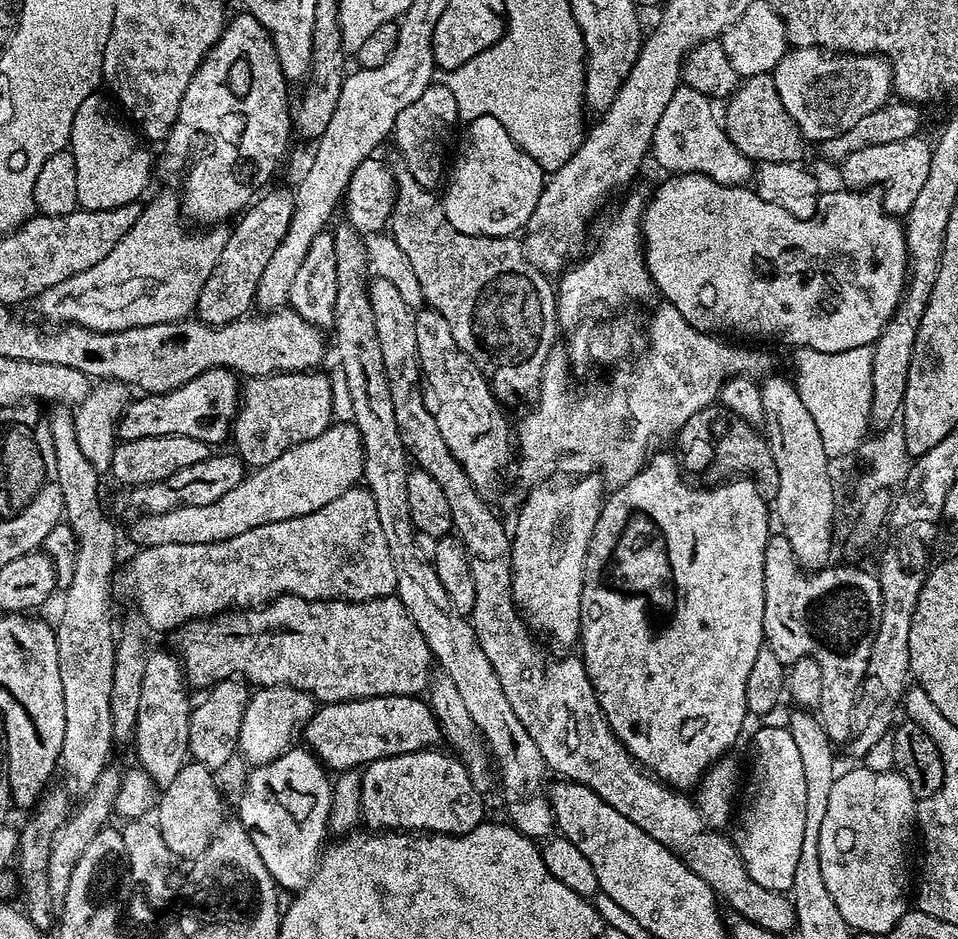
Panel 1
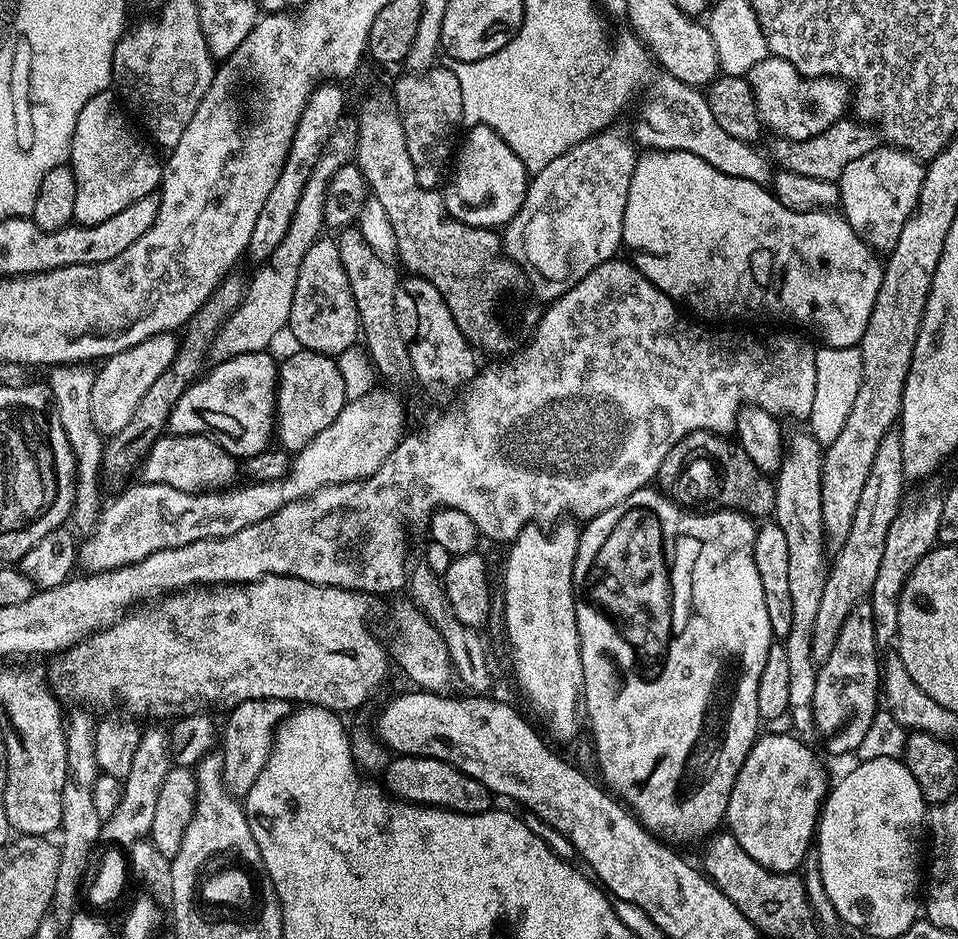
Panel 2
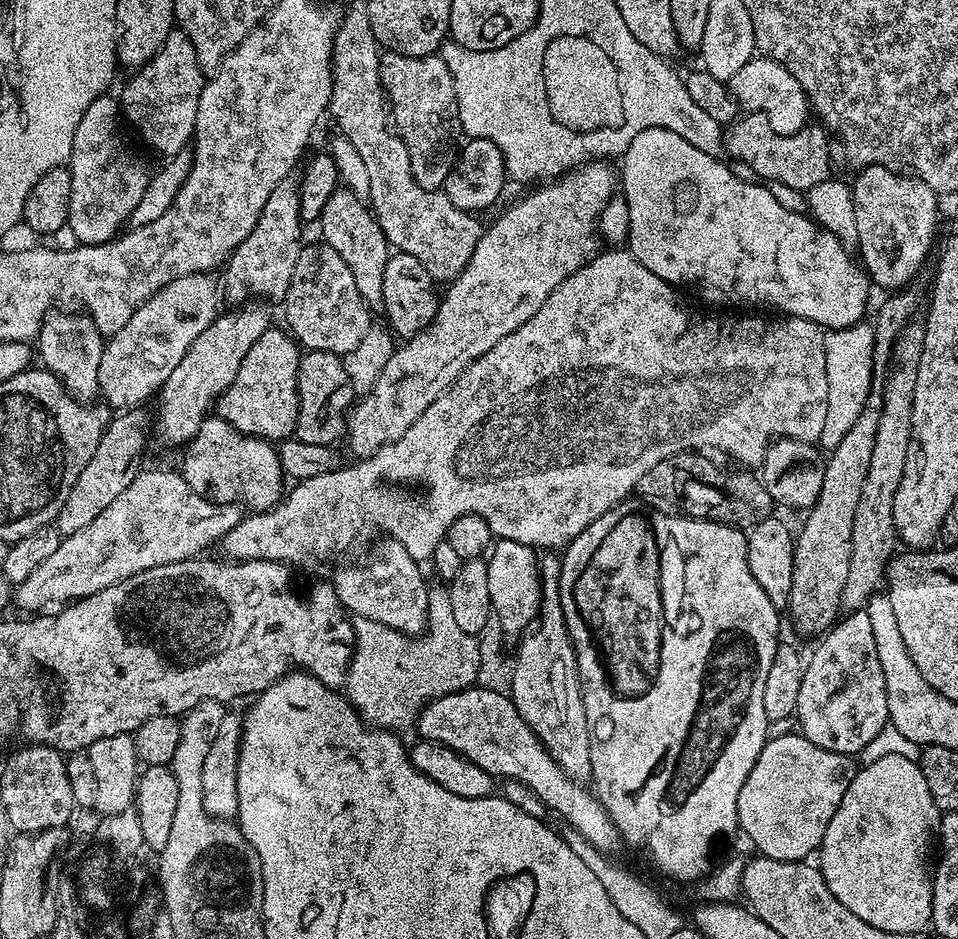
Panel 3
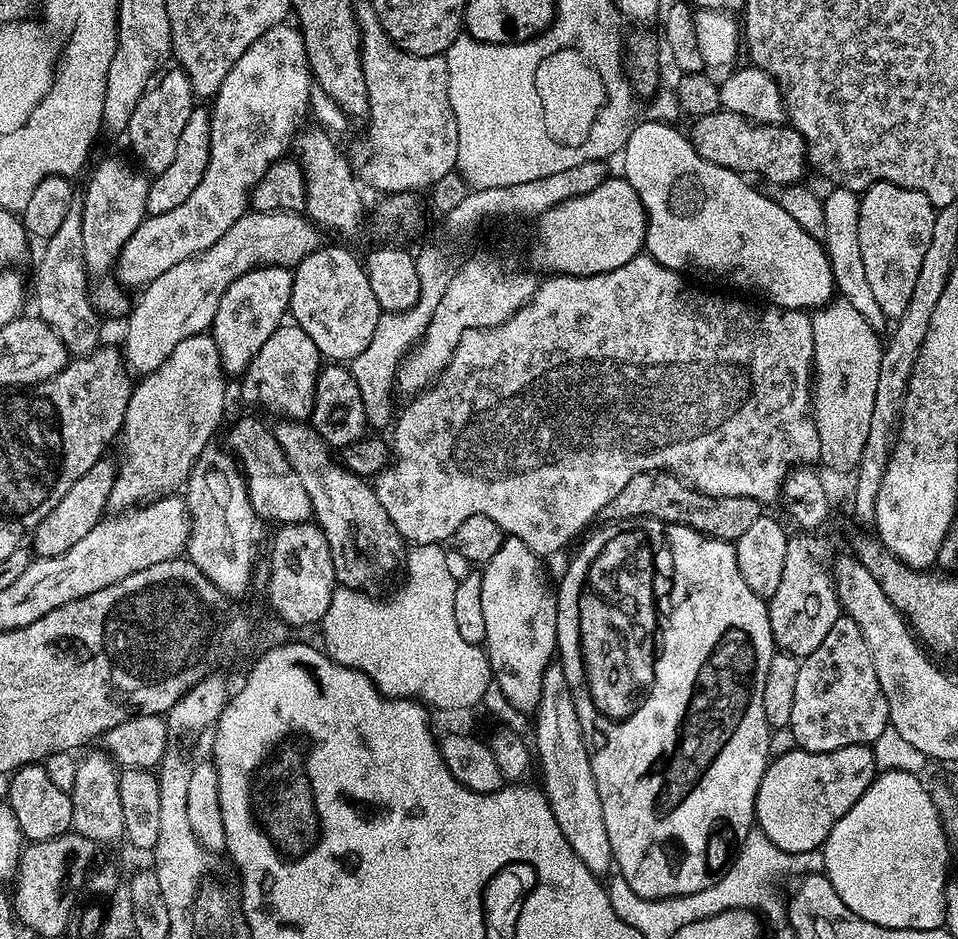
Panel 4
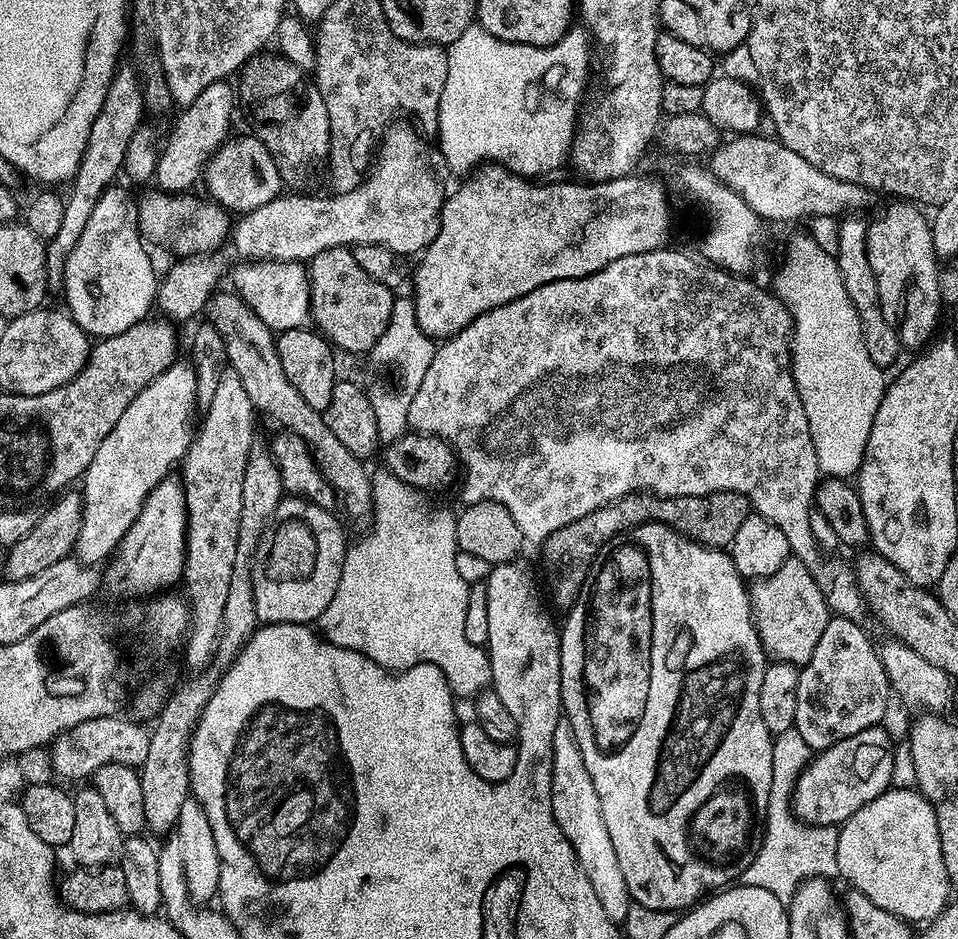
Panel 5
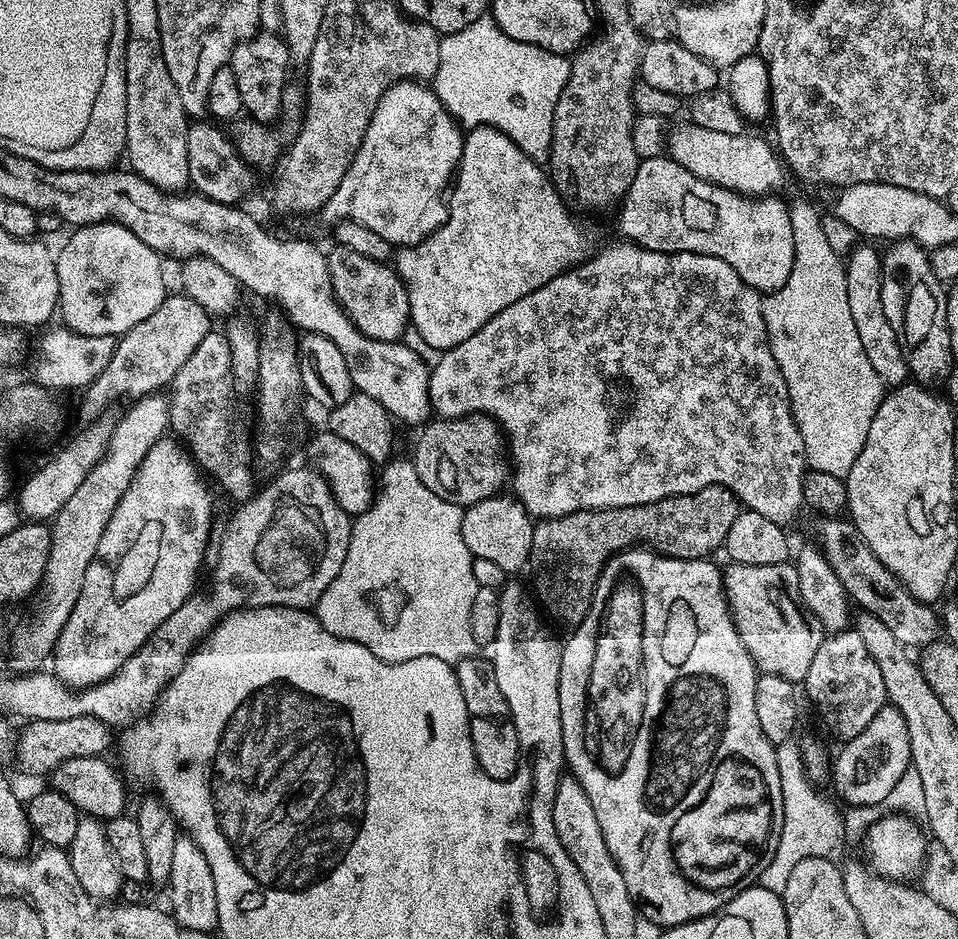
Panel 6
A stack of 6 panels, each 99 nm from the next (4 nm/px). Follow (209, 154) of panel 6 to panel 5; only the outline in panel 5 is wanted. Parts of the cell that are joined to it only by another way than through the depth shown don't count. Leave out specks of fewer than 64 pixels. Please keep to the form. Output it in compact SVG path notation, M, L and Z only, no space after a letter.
M252 134L242 137L241 140L225 140L224 145L208 159L202 184L203 187L208 187L207 195L232 214L258 210L258 206L274 202L274 198L278 198L286 188L284 180L278 174L278 166L274 166L270 150L266 150L266 146L262 146L262 142Z

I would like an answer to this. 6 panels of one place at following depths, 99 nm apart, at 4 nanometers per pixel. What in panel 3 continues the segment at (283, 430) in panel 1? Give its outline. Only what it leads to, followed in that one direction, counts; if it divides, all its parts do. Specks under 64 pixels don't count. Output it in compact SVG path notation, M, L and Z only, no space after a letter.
M305 351L300 358L298 366L298 422L296 423L295 439L311 444L335 445L336 439L343 437L346 432L346 421L350 415L350 409L354 404L354 393L350 378L346 374L346 366L343 359L335 356L333 352L309 352Z

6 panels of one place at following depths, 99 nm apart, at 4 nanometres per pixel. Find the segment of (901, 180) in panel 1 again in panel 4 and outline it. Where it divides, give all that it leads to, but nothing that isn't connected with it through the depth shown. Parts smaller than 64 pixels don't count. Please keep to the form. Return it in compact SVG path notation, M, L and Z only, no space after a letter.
M890 182L871 184L869 188L864 189L860 196L860 209L858 210L858 246L862 246L862 262L866 265L866 279L870 281L874 298L878 302L878 310L882 310L882 314L889 321L895 322L900 319L902 314L906 314L906 306L910 303L910 294L914 291L914 282L918 282L918 270L922 267L922 258L926 258L926 249L930 247L930 238L934 235L934 218L936 217L937 211L936 207L930 202L930 198L926 198L926 194L922 194L918 190L894 186Z

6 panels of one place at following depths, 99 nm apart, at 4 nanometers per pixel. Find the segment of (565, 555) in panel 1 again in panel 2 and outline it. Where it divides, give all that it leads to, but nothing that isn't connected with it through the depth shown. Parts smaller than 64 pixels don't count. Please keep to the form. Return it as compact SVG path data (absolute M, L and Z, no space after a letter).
M556 522L549 528L526 524L507 545L508 557L504 560L504 632L512 647L512 668L516 671L514 684L517 689L520 687L524 691L533 710L544 719L549 732L547 735L553 741L572 740L579 734L580 724L582 728L584 675L576 621L576 599L572 589L574 558L578 554L581 529L575 526L572 522Z

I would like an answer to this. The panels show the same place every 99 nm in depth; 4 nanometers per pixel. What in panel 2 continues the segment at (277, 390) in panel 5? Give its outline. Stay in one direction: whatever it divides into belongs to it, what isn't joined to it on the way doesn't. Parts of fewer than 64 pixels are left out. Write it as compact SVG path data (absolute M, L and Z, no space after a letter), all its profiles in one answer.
M411 599L396 600L392 604L392 644L390 640L390 656L396 664L413 680L415 687L422 692L438 692L447 693L448 688L454 684L454 673L452 670L452 659L446 650L446 642L442 638L442 634L438 634L438 630L426 618L426 614L422 614L422 610L412 603Z

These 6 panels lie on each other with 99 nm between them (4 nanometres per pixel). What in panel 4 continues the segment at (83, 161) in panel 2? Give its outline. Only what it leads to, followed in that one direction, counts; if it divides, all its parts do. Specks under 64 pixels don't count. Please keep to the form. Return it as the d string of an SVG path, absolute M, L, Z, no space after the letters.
M108 156L93 170L84 192L82 188L82 250L84 263L93 277L113 271L122 246L126 246L130 234L138 230L148 215L146 194L150 180L143 171L133 168L116 156Z

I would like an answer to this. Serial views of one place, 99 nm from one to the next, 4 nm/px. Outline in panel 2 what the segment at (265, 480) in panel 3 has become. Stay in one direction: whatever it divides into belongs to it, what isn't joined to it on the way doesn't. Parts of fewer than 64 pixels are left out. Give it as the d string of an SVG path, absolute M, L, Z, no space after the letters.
M208 434L186 436L161 435L150 446L138 465L138 476L145 484L165 484L183 492L203 494L209 490L224 490L235 485L238 476L237 457L231 456L215 438Z

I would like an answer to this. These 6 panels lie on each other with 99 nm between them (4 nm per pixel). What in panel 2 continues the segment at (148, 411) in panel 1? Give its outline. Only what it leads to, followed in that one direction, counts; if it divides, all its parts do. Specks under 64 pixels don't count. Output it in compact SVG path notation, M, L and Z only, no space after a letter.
M271 351L247 352L246 354L238 354L230 357L229 360L221 360L213 363L212 369L208 373L205 371L203 375L192 381L188 385L188 389L182 394L182 398L178 398L178 402L174 402L174 406L168 414L167 431L173 436L186 436L189 434L211 434L218 442L218 446L222 446L222 450L226 450L231 456L237 458L247 458L264 451L269 447L270 441L274 436L274 405L276 402L276 381L278 379L278 360L277 357L271 356Z

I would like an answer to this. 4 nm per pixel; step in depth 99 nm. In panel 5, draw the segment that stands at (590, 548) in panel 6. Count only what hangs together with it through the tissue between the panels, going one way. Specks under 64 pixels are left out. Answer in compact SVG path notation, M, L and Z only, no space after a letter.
M642 492L624 496L607 508L599 508L586 514L586 518L578 518L578 522L570 522L570 526L562 526L562 530L554 530L554 534L544 540L542 551L548 592L561 610L571 608L580 599L598 553L616 536L622 536L640 524L664 524L695 544L724 550L732 545L738 526L742 526L749 515L748 499L736 492L711 492L705 496L654 496Z

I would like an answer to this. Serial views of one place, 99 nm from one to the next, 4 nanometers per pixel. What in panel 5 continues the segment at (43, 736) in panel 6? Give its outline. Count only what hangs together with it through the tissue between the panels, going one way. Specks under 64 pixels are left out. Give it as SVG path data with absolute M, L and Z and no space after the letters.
M124 714L90 718L90 722L78 722L78 726L57 736L50 745L55 775L64 780L84 780L87 776L88 779L95 777L99 768L111 764L139 769L149 753L150 732L147 727L143 728L143 723L127 718Z

